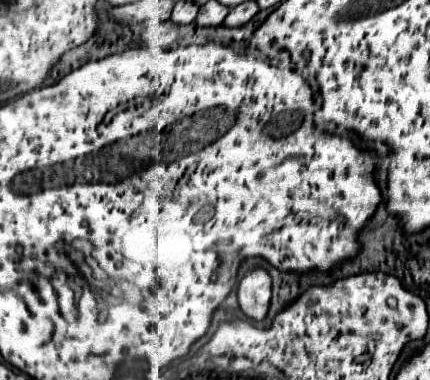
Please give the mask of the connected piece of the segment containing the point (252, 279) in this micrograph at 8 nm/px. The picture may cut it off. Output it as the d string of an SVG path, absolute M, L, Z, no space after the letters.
M256 268L252 272L248 272L238 286L238 300L240 300L240 308L242 312L260 322L266 318L268 308L270 308L270 276L266 270Z

